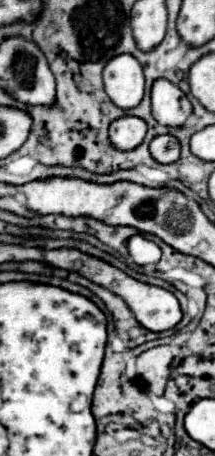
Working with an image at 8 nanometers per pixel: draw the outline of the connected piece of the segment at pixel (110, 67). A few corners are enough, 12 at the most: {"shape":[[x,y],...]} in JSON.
{"shape":[[132,54],[104,66],[110,100],[130,110],[144,96],[144,74]]}

